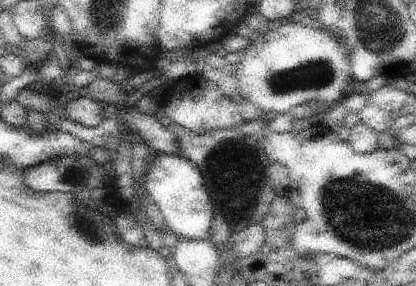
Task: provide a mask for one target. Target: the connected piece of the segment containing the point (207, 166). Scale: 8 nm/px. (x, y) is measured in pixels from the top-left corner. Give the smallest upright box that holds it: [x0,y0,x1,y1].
[159,116,277,267]

